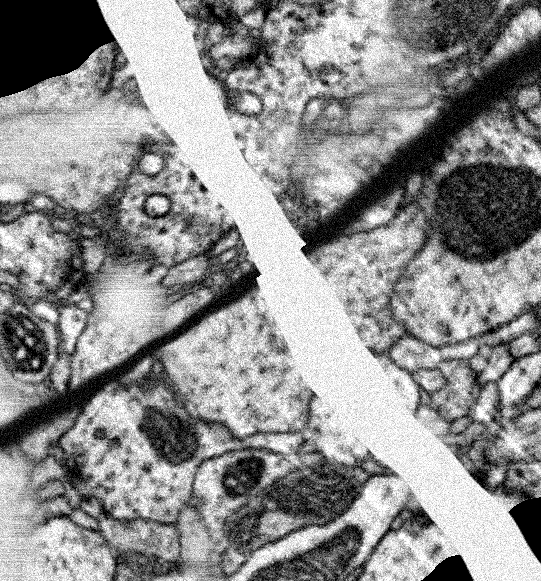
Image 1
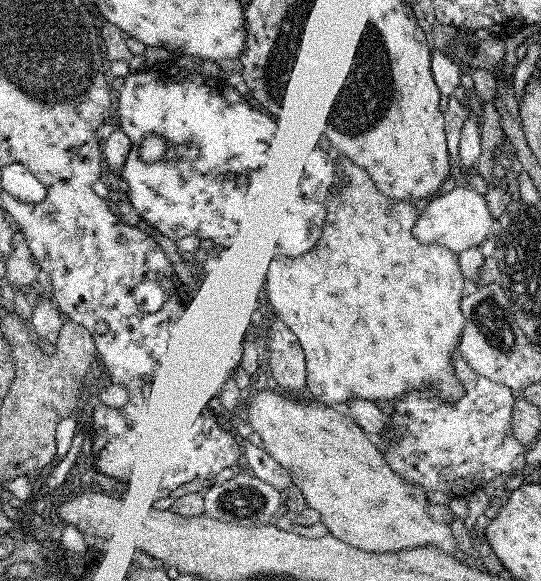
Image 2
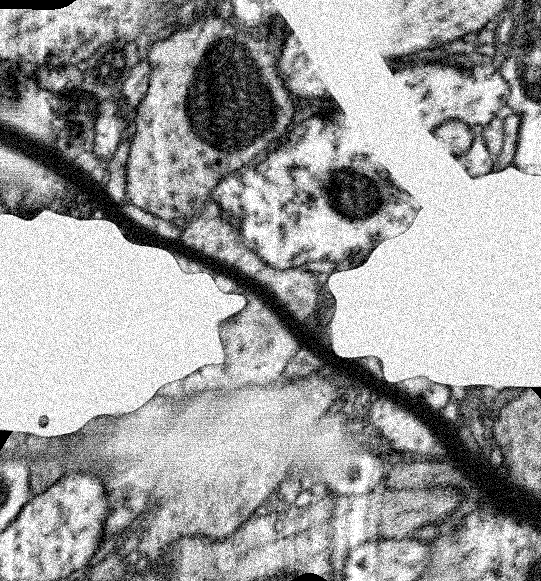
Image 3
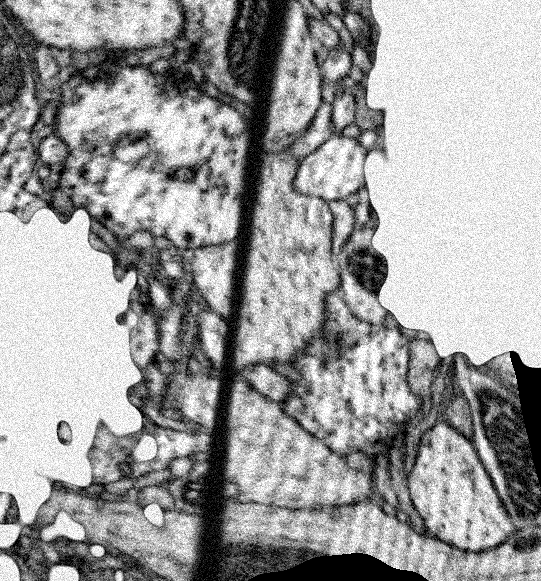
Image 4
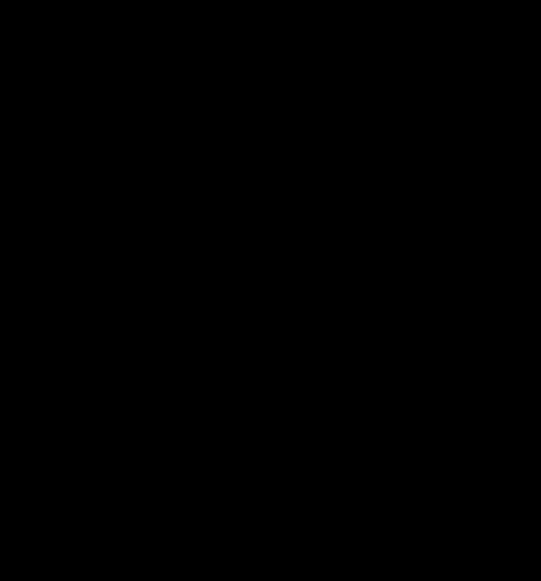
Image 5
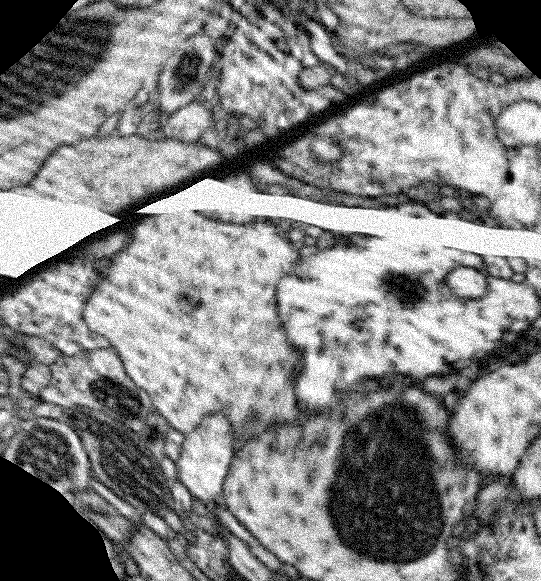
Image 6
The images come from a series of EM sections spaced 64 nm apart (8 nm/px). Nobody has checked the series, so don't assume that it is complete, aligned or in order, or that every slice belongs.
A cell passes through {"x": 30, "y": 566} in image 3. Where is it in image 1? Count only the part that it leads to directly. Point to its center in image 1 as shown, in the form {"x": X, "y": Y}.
{"x": 68, "y": 571}

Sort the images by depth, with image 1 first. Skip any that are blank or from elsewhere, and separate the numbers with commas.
1, 4, 2, 6, 3

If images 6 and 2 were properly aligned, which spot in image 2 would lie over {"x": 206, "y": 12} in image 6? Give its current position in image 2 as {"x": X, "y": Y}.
{"x": 188, "y": 520}

